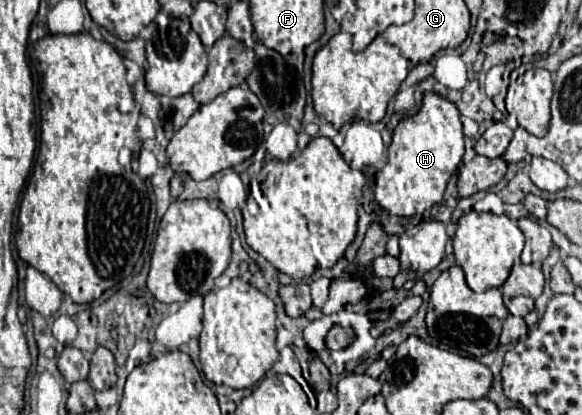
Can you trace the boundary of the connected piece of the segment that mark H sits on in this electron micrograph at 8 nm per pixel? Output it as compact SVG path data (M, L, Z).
M425 92L421 108L413 116L401 118L393 130L389 160L375 180L375 200L381 208L397 216L411 218L423 214L441 202L447 182L459 168L463 154L463 126L457 106L435 92Z

